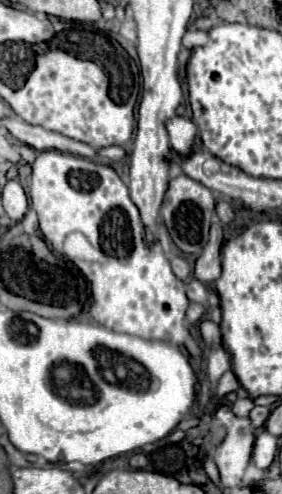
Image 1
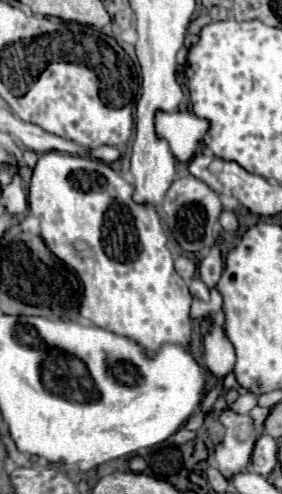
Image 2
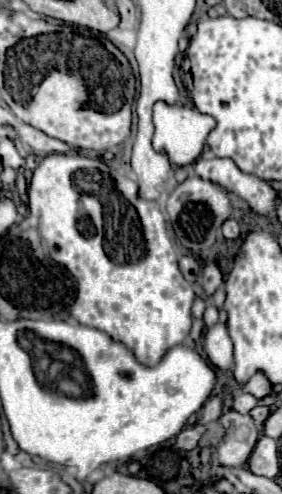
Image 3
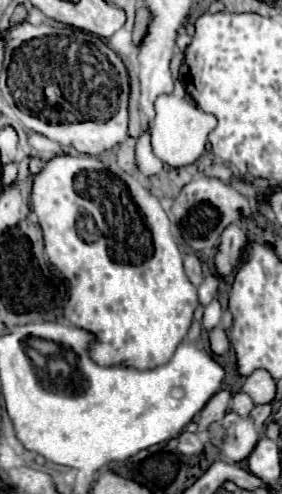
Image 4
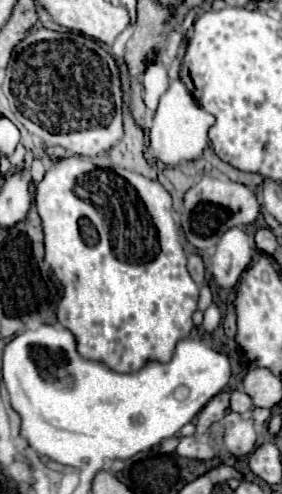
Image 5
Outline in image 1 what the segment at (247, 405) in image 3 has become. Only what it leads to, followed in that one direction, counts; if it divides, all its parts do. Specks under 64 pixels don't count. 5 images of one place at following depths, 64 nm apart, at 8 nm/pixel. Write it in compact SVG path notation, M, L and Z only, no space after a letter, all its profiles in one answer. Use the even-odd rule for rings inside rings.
M238 398L238 400L232 404L232 412L234 412L236 416L248 416L252 408L254 408L254 400L252 400L252 398Z

